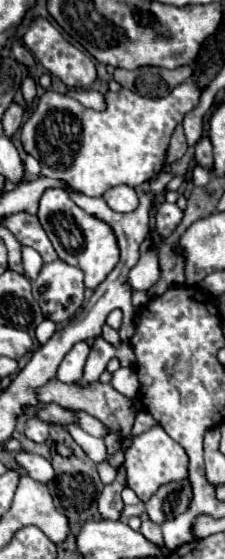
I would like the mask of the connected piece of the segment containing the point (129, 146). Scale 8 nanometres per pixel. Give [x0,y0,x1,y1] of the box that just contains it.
[20,83,202,197]

